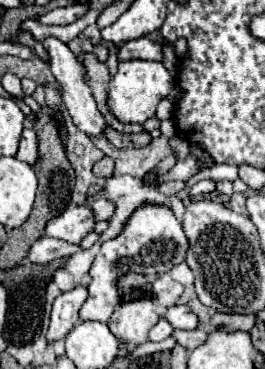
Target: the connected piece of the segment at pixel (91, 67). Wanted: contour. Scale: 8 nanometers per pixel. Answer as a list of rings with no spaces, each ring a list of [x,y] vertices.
[[[82,54],[82,56],[78,56],[78,60],[84,62],[84,66],[86,66],[86,82],[94,90],[94,98],[98,102],[98,108],[100,108],[106,124],[118,132],[144,132],[140,124],[136,124],[136,122],[124,124],[110,112],[110,108],[108,108],[108,82],[110,82],[108,66],[98,62],[94,54]]]

